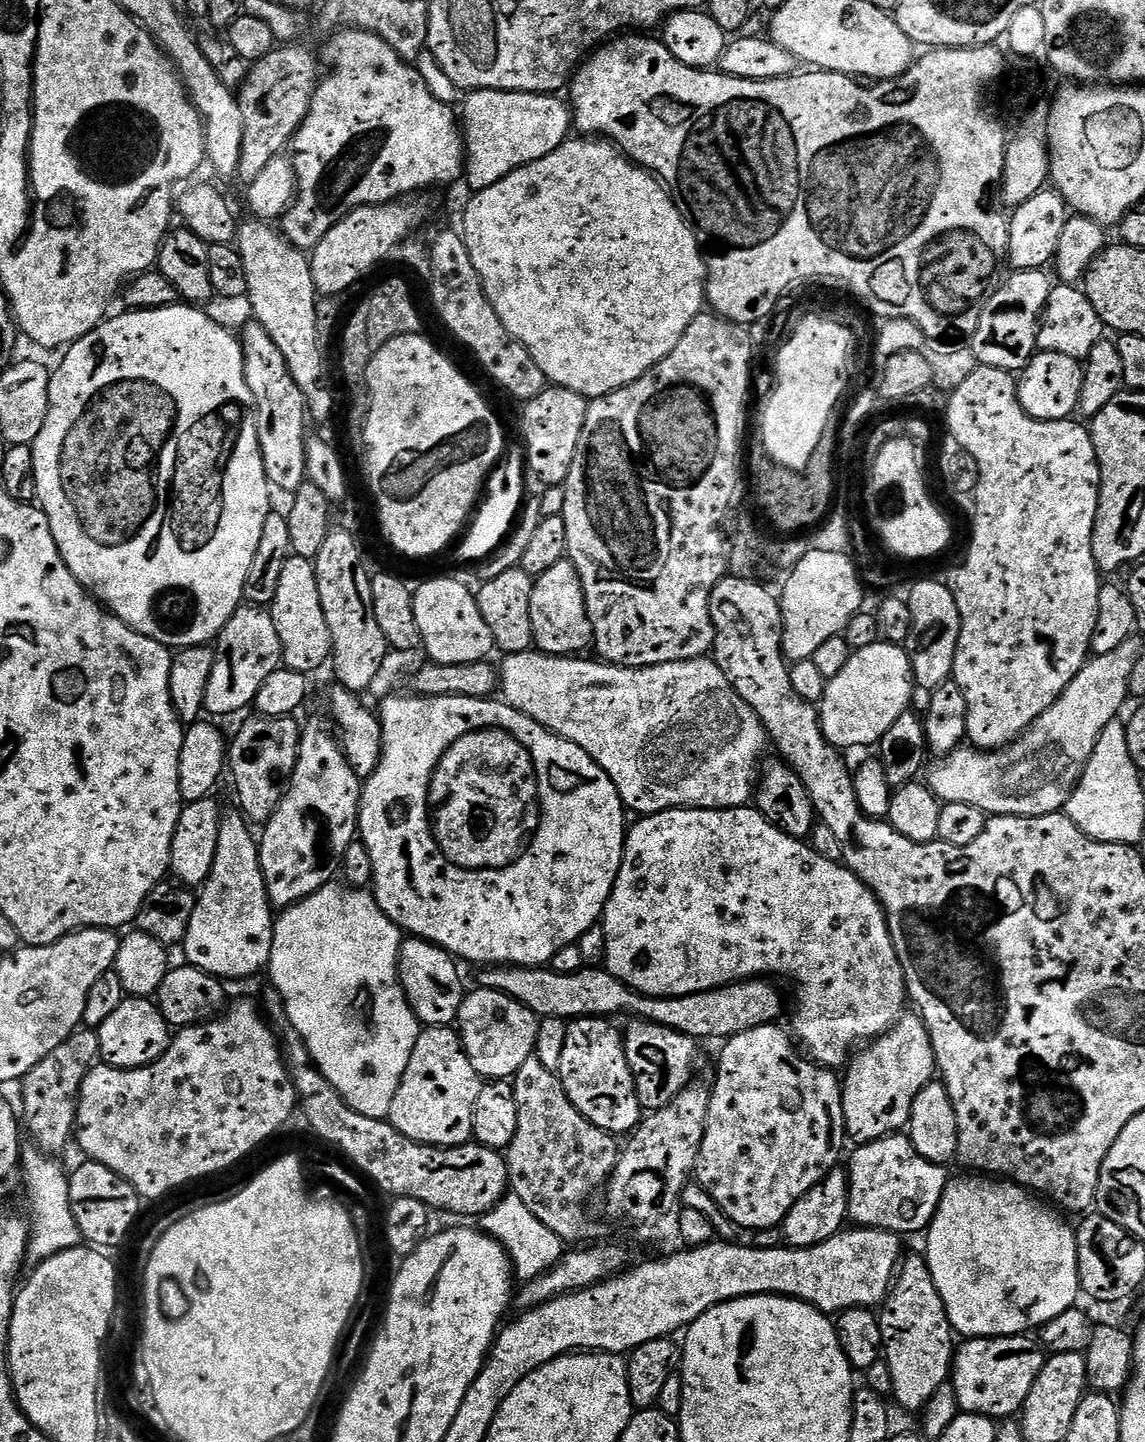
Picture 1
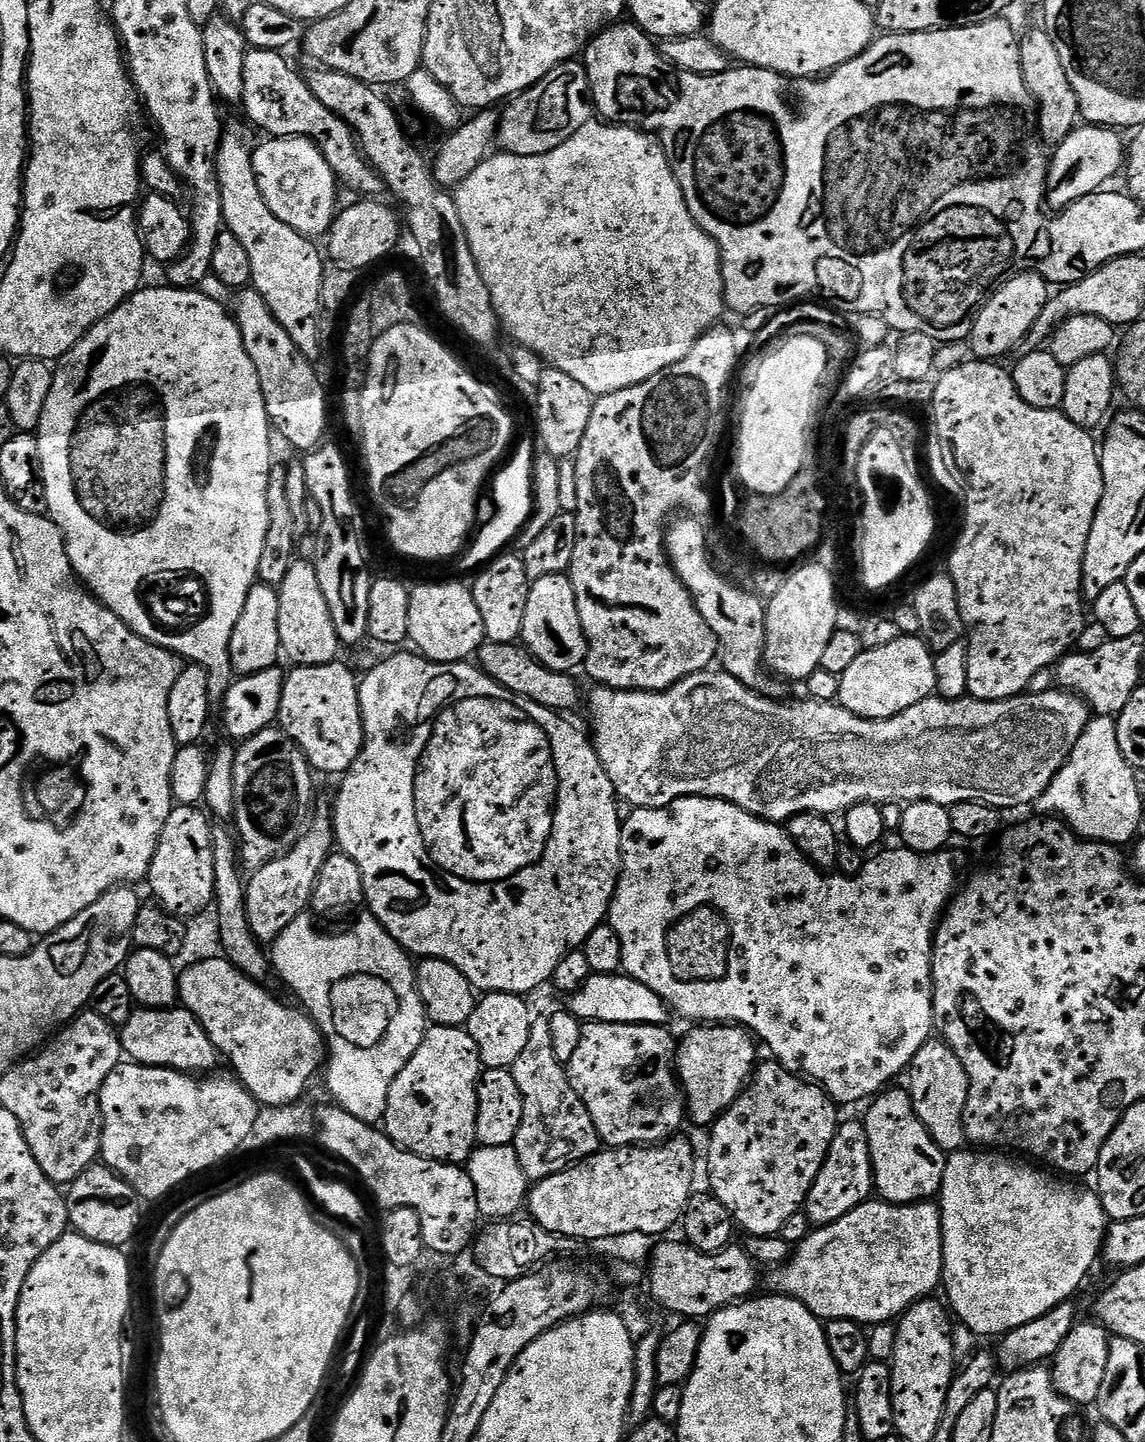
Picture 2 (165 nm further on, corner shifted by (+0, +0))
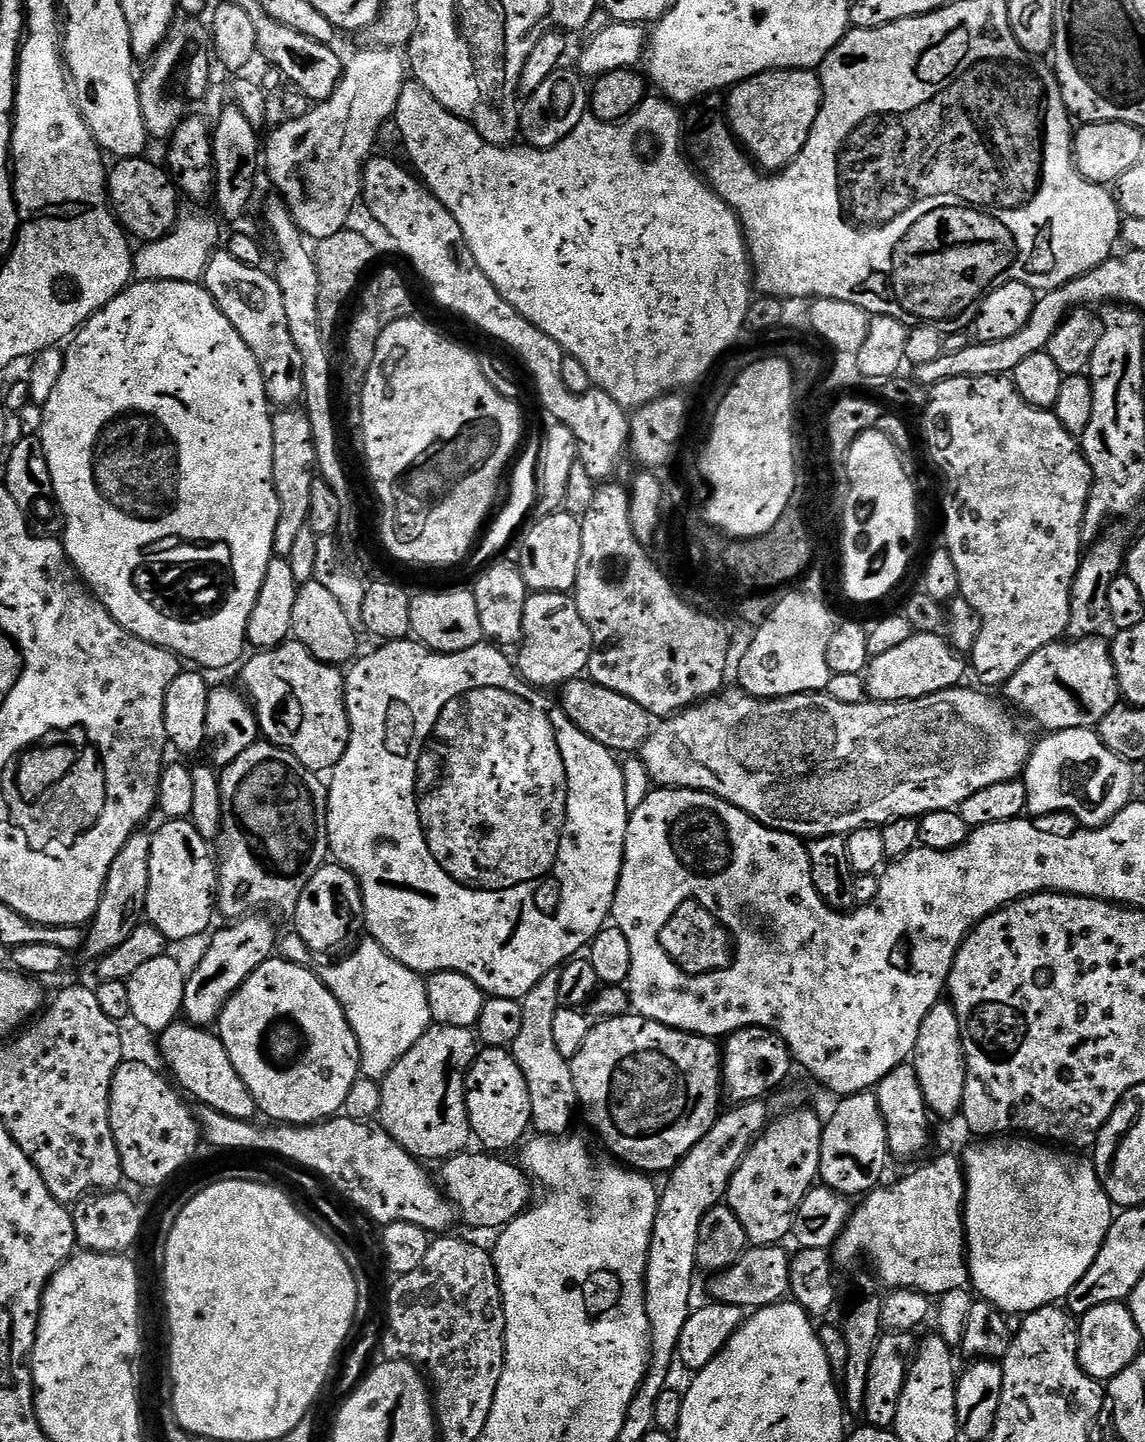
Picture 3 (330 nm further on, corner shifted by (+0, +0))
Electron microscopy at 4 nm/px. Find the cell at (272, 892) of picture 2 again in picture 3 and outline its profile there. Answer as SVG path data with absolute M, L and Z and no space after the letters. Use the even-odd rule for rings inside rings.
M264 914L242 916L239 920L229 923L218 932L211 933L212 941L205 956L187 973L184 981L184 1010L183 1015L187 1023L197 1026L212 1026L220 1019L220 1011L226 1006L226 1002L244 985L246 978L258 970L267 960L273 959L278 948L278 935L276 928L267 920Z

